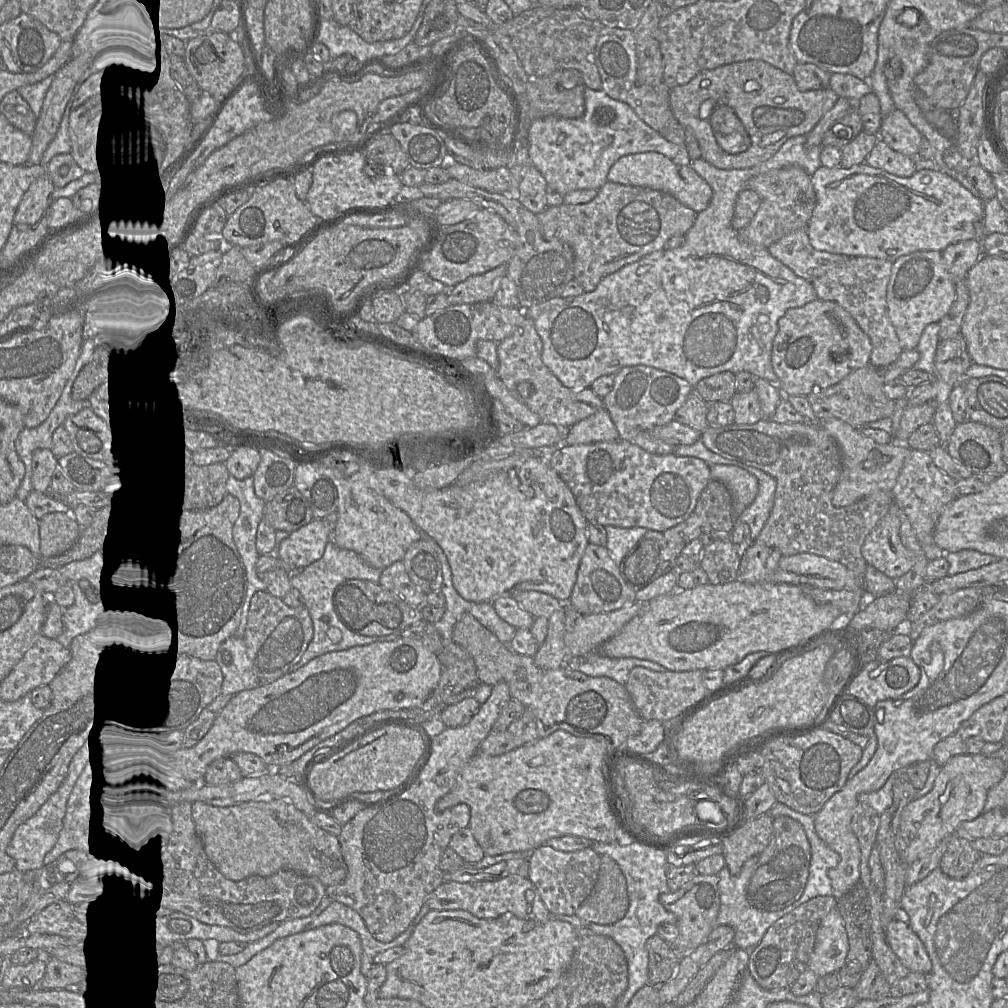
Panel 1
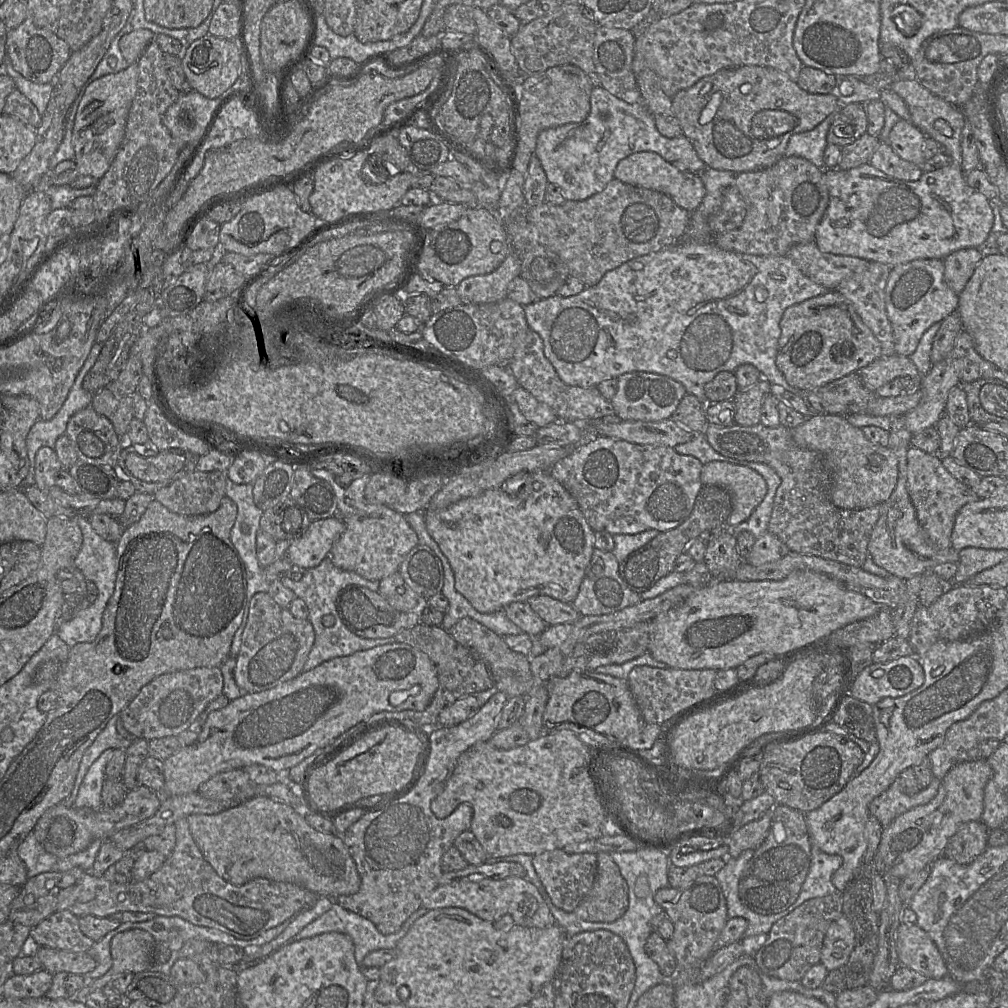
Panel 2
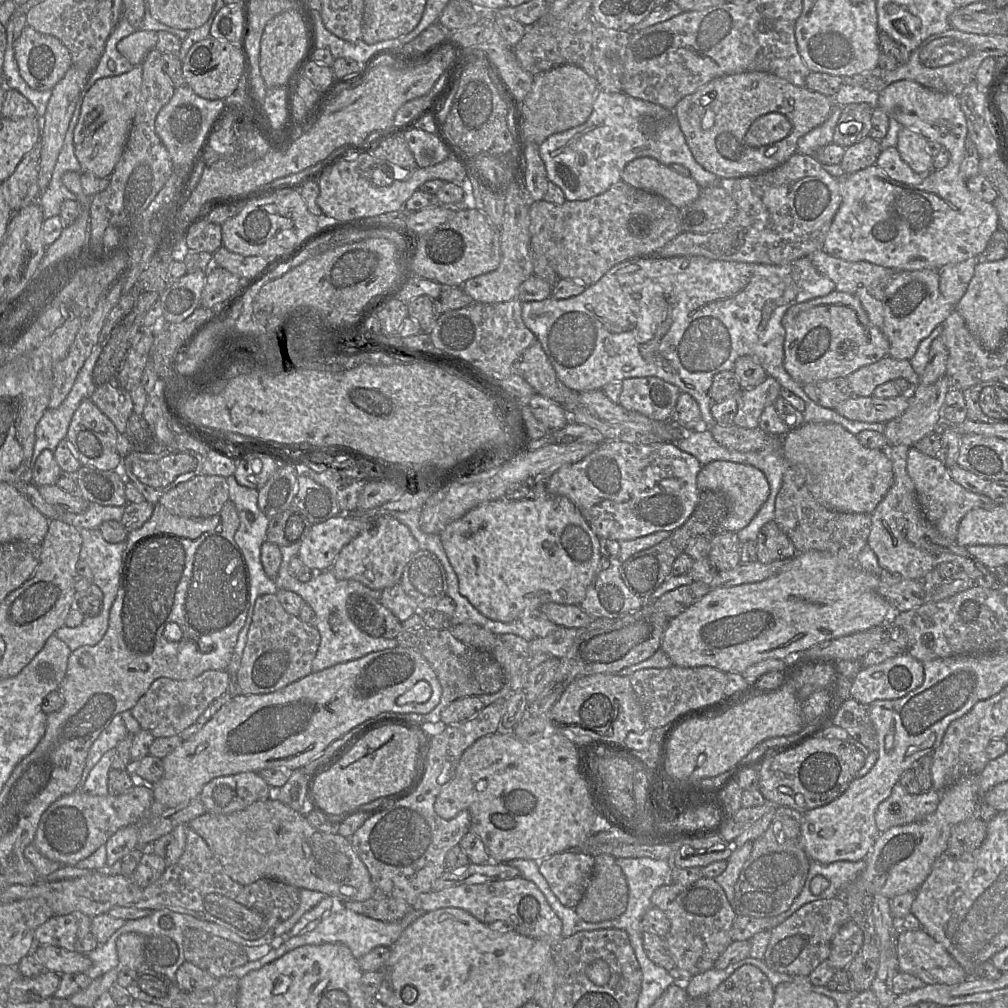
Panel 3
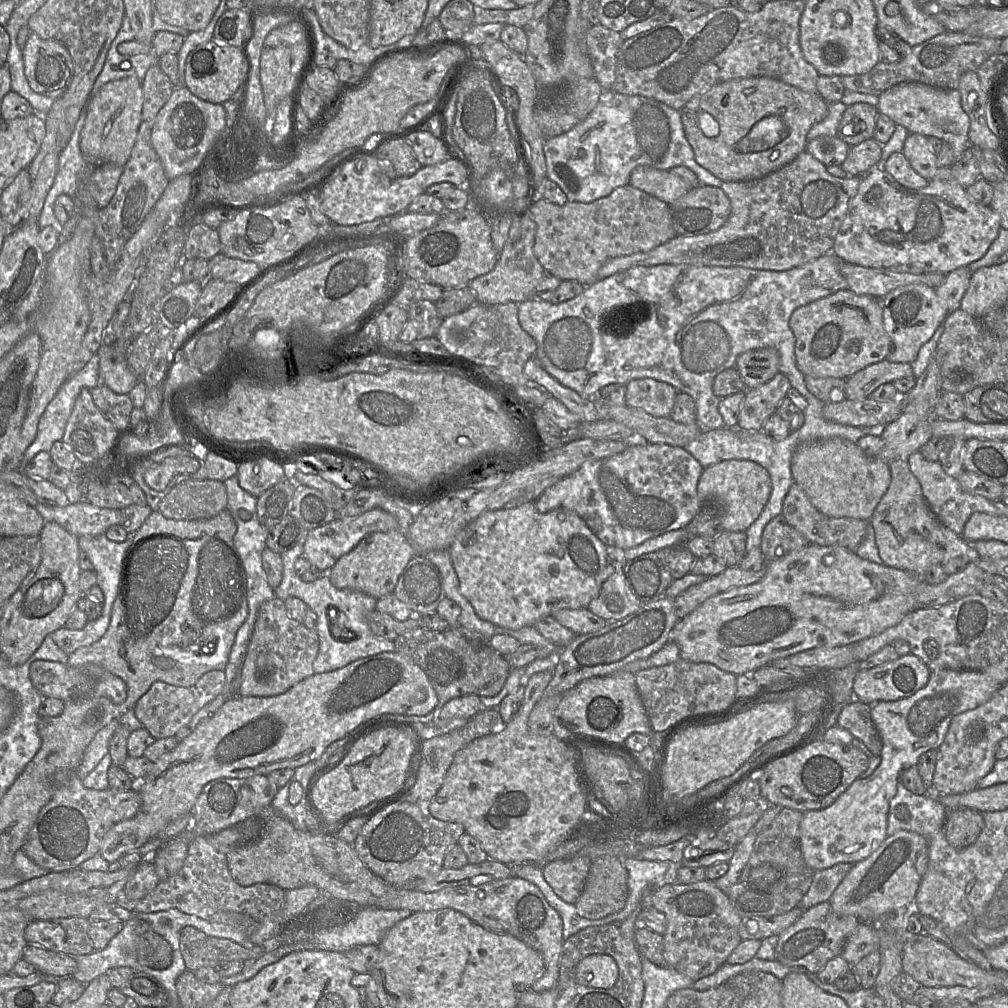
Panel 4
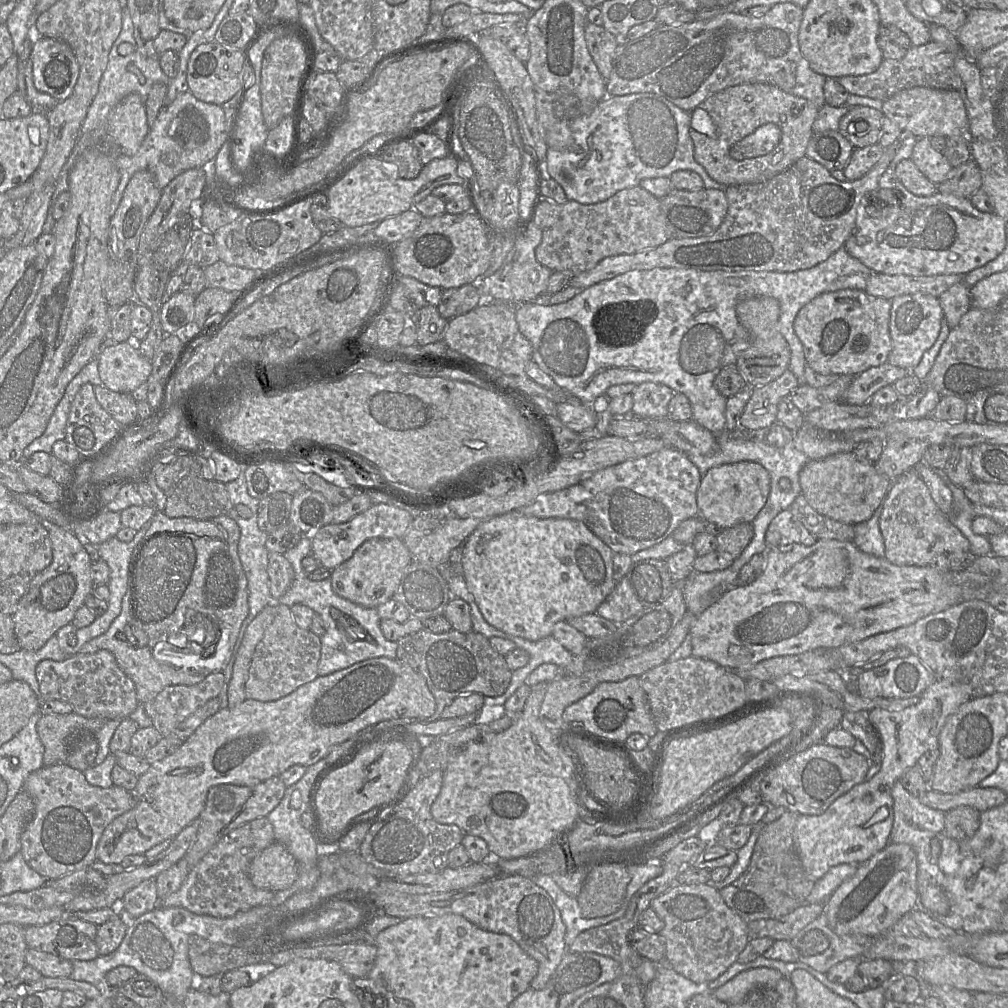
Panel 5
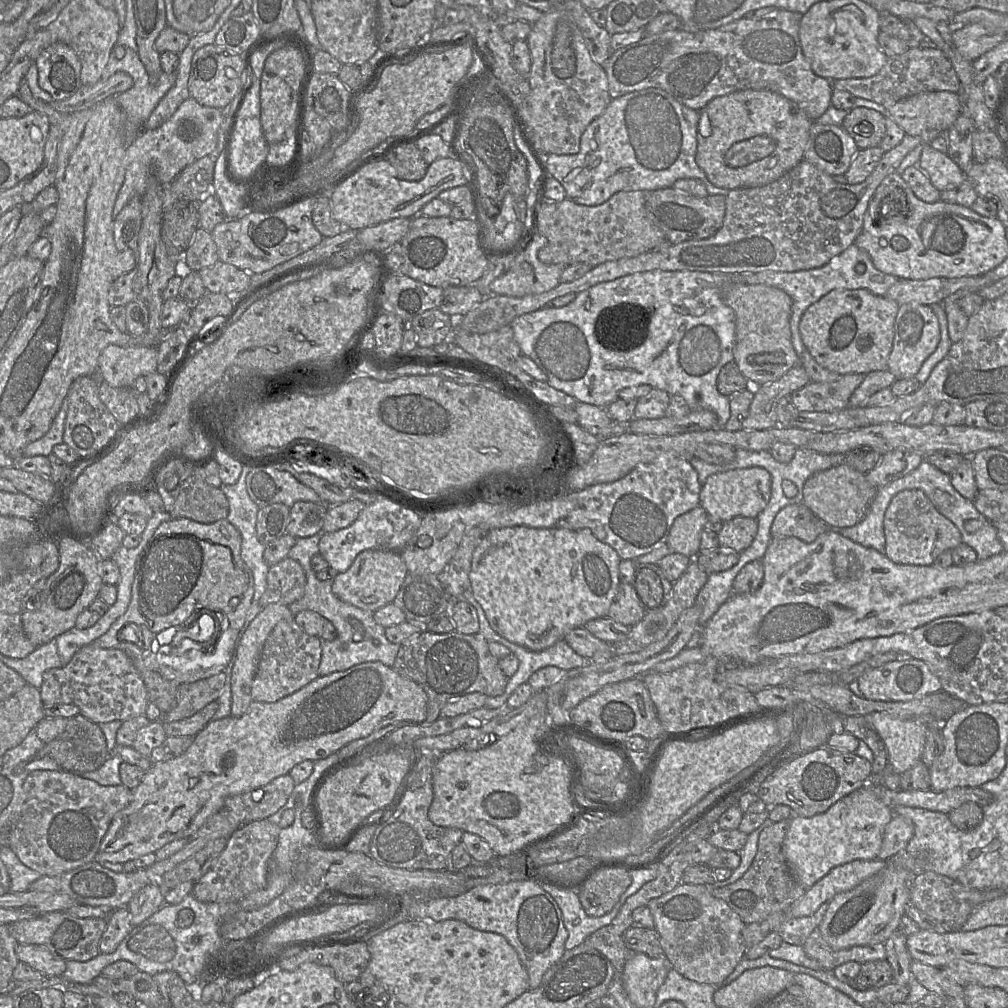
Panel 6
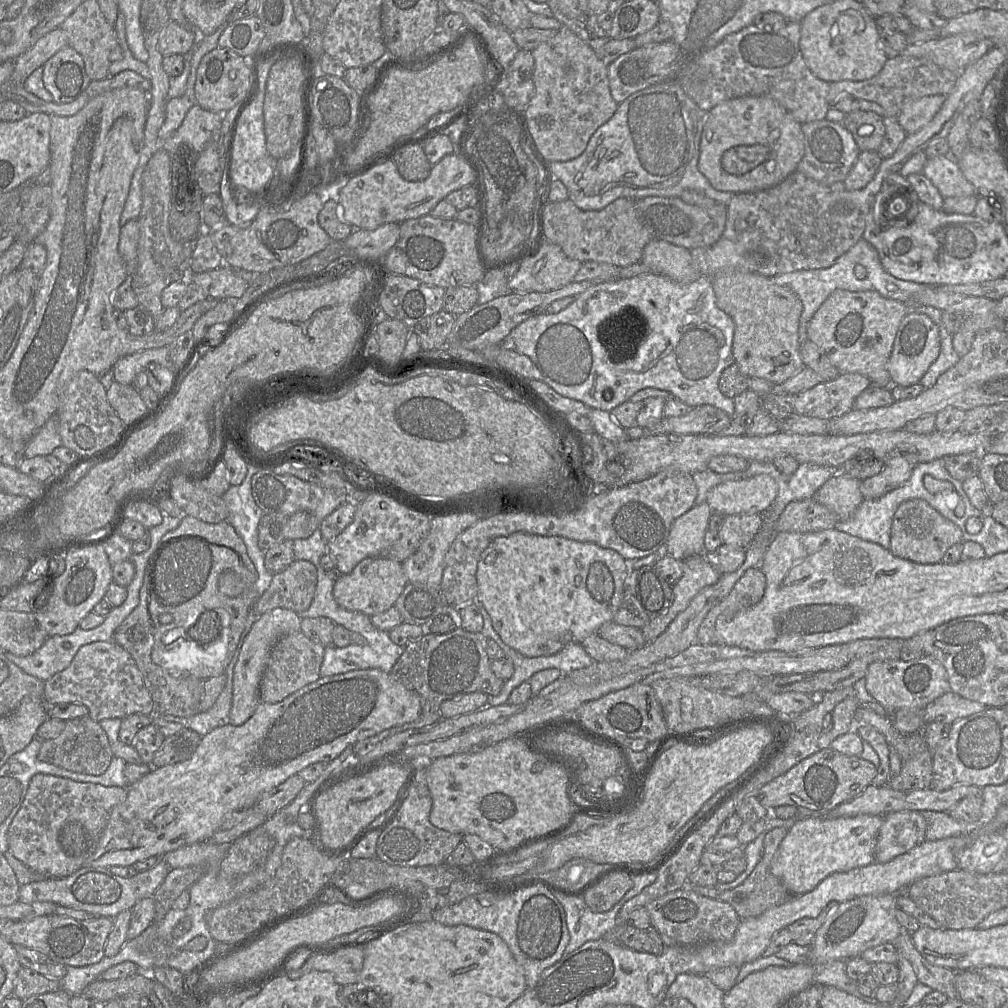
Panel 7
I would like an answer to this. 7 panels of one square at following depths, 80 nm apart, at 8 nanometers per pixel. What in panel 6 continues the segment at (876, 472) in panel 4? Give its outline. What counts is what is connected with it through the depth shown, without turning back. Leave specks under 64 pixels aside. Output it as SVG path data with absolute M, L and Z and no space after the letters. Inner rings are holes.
M841 463L807 479L803 488L803 504L830 528L851 527L866 516L877 491L878 488L867 481L865 474Z

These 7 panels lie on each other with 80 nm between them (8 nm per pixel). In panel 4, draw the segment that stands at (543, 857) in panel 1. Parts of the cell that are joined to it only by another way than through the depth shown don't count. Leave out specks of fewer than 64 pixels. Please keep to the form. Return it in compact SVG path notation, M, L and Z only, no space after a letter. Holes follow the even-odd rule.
M586 856L560 859L544 865L542 873L547 883L559 898L566 903L575 904L583 891L591 864L591 859Z

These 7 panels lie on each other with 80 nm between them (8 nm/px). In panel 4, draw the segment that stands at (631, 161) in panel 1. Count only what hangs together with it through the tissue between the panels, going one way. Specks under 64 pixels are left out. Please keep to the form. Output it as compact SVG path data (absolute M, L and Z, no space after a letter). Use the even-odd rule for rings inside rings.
M649 166L634 168L630 175L629 185L669 205L691 189L685 180L669 170Z

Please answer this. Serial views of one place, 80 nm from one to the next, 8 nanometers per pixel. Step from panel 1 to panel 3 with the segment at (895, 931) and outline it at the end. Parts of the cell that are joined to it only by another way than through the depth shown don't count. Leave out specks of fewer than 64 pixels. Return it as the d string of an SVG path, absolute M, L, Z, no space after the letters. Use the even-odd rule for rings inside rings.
M924 929L899 930L897 936L897 957L900 971L920 978L925 984L953 985L969 978L964 968Z

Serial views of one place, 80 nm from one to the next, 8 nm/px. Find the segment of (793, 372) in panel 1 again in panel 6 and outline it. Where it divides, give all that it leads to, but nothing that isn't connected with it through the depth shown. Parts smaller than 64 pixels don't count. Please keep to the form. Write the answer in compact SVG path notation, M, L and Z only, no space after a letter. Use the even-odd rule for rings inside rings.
M834 289L803 313L799 322L801 339L821 366L840 375L886 370L899 306L866 289Z

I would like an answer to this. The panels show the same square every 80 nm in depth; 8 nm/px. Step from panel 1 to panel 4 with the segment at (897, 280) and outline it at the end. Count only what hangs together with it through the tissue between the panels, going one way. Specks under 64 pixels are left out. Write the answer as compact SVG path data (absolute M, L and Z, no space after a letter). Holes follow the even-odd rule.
M920 283L898 287L882 298L883 325L892 342L888 361L912 363L920 347L933 336L949 313L936 295L935 289Z

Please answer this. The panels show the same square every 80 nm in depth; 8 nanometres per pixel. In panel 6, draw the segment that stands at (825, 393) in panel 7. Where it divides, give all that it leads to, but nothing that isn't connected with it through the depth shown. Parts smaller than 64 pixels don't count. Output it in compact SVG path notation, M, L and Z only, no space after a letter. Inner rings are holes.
M851 373L841 375L833 382L810 382L791 394L793 404L799 412L834 412L845 409L864 376Z

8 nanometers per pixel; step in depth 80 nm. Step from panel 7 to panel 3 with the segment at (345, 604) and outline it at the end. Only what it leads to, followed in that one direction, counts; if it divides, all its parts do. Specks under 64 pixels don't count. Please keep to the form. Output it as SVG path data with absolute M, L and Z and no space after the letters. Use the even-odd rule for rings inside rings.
M390 514L377 515L370 529L362 531L341 549L330 569L339 580L355 580L382 591L400 582L406 564L419 549L418 541L406 525Z

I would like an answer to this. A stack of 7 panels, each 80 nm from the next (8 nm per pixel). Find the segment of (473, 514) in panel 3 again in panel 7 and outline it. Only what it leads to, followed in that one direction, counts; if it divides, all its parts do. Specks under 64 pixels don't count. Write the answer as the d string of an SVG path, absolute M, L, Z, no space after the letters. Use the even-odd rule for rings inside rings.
M516 532L494 539L481 553L476 571L477 600L490 616L494 630L506 645L528 658L550 656L559 652L568 643L580 644L587 636L596 633L601 625L612 622L623 597L624 579L627 573L633 569L631 563L616 551L602 548L594 543L578 542L560 536L540 536Z

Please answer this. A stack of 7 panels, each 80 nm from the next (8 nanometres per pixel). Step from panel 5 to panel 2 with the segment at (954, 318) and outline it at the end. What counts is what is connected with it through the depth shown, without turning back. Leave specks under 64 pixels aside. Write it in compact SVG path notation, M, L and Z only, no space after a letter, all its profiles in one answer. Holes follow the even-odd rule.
M977 248L957 250L944 258L944 279L948 287L959 295L982 258Z

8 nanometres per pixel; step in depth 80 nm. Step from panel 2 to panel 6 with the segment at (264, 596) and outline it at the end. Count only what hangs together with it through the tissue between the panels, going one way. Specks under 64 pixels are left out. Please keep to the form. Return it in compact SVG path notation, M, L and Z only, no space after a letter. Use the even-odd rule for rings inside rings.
M294 619L278 622L267 637L261 652L251 687L253 701L276 702L316 679L319 676L321 655L320 637L308 635Z

